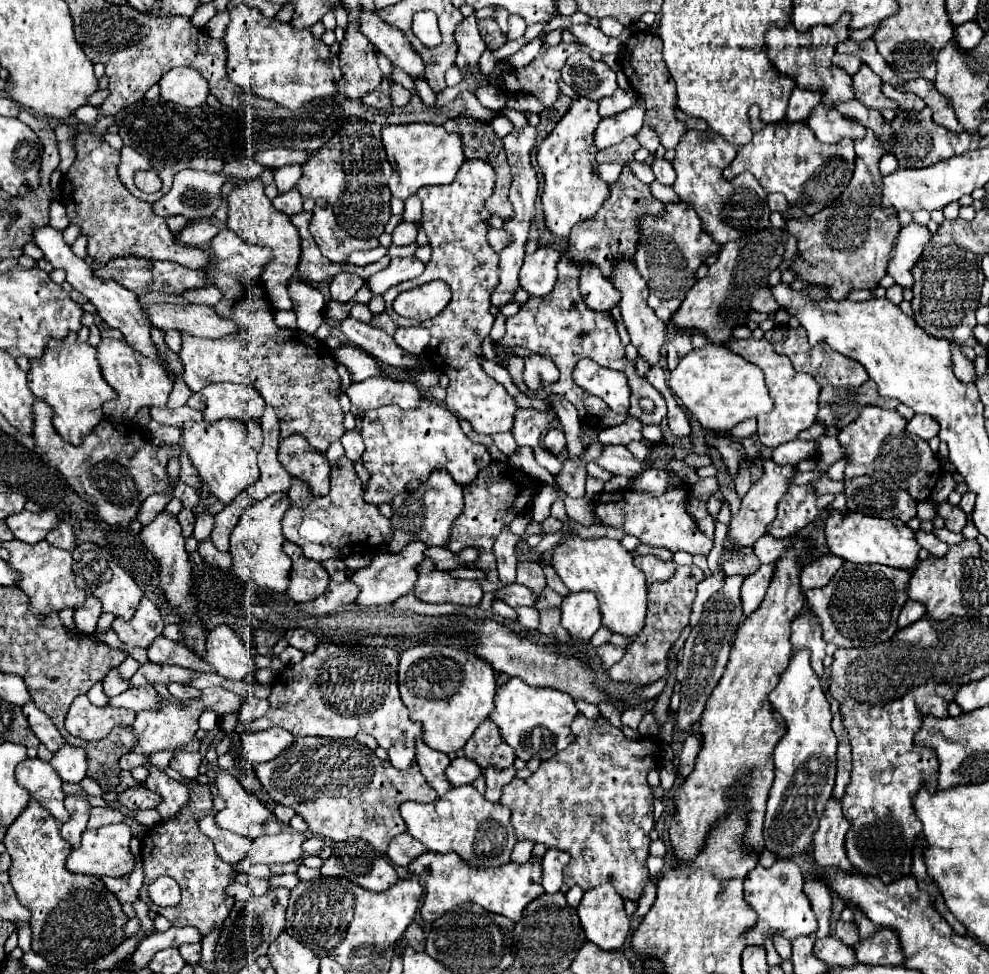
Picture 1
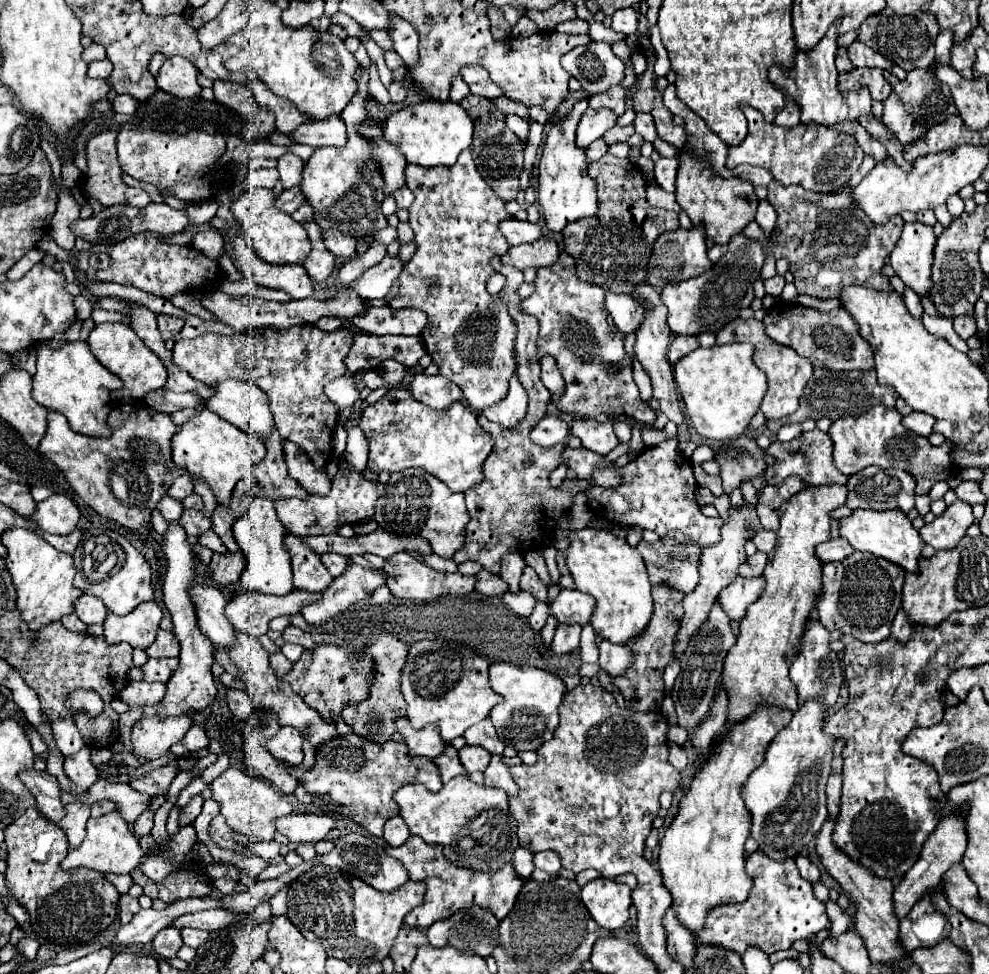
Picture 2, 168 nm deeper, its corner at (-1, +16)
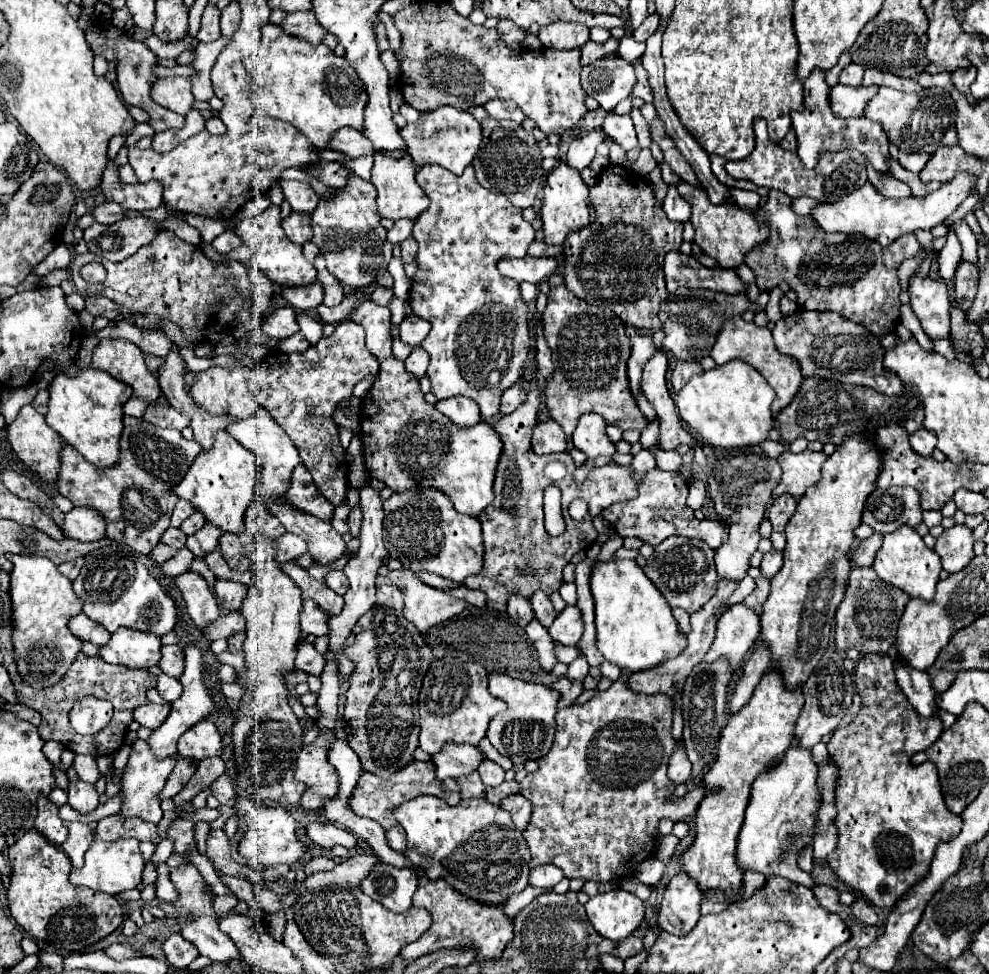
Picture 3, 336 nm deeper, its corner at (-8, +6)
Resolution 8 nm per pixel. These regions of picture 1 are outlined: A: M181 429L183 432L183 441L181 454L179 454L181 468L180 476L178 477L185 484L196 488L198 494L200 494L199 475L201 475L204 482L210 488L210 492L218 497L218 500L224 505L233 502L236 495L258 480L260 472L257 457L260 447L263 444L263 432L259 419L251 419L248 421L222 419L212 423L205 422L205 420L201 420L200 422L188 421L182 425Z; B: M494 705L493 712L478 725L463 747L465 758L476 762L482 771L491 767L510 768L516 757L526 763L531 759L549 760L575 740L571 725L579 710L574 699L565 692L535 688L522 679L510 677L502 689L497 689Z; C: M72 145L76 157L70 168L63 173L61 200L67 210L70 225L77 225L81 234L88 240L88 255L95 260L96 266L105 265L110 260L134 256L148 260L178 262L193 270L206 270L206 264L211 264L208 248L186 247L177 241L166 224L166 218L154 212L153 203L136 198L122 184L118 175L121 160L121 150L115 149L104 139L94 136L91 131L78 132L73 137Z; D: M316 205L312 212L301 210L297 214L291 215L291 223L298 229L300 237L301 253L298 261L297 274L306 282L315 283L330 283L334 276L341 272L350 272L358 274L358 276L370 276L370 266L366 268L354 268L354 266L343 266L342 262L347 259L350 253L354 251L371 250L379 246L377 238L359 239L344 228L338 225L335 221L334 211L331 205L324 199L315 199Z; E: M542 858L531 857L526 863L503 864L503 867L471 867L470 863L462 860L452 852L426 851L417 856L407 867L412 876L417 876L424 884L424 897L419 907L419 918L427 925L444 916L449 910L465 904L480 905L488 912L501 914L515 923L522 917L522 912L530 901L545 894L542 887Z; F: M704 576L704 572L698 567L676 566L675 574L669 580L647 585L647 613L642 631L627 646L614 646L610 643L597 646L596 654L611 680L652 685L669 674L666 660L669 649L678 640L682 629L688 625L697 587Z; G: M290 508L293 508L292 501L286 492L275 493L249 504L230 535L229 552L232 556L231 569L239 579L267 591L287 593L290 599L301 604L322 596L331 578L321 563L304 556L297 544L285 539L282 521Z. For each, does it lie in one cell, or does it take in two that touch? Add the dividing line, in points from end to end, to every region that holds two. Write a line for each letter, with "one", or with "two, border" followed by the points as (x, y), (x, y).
A: two, border (182, 446), (187, 453), (191, 465), (199, 474)
B: two, border (489, 716), (497, 727), (500, 736), (516, 756)
C: one
D: two, border (313, 211), (309, 225), (310, 235), (326, 258), (333, 262), (341, 263)
E: one
F: two, border (627, 646), (621, 658), (608, 671)
G: two, border (285, 539), (282, 550), (291, 562), (288, 573), (287, 592)

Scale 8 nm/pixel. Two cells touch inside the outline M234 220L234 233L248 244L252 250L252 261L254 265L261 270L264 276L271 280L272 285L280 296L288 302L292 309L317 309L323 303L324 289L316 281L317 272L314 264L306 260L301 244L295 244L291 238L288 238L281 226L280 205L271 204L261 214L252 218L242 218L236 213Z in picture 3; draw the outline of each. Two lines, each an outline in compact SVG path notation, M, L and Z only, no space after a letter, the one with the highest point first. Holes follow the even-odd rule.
M271 204L261 214L252 218L242 218L236 213L234 220L234 233L248 244L252 250L252 261L254 265L261 270L264 276L271 280L272 285L279 286L299 286L306 285L316 281L317 272L314 264L306 260L301 244L295 244L291 238L288 238L281 226L280 205Z
M318 281L299 286L279 285L275 290L292 309L317 309L323 303L324 289Z

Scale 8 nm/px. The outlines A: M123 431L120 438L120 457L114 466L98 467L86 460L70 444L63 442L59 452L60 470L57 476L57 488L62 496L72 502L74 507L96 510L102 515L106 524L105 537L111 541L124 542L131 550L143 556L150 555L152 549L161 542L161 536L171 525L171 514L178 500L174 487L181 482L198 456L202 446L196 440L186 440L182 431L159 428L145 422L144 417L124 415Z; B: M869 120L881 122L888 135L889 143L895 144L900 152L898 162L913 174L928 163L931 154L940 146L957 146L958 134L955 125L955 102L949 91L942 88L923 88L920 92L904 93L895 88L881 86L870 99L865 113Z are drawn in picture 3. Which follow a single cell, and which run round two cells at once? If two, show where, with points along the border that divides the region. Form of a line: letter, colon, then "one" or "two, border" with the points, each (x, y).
A: one
B: two, border (900, 151), (922, 151), (929, 155)

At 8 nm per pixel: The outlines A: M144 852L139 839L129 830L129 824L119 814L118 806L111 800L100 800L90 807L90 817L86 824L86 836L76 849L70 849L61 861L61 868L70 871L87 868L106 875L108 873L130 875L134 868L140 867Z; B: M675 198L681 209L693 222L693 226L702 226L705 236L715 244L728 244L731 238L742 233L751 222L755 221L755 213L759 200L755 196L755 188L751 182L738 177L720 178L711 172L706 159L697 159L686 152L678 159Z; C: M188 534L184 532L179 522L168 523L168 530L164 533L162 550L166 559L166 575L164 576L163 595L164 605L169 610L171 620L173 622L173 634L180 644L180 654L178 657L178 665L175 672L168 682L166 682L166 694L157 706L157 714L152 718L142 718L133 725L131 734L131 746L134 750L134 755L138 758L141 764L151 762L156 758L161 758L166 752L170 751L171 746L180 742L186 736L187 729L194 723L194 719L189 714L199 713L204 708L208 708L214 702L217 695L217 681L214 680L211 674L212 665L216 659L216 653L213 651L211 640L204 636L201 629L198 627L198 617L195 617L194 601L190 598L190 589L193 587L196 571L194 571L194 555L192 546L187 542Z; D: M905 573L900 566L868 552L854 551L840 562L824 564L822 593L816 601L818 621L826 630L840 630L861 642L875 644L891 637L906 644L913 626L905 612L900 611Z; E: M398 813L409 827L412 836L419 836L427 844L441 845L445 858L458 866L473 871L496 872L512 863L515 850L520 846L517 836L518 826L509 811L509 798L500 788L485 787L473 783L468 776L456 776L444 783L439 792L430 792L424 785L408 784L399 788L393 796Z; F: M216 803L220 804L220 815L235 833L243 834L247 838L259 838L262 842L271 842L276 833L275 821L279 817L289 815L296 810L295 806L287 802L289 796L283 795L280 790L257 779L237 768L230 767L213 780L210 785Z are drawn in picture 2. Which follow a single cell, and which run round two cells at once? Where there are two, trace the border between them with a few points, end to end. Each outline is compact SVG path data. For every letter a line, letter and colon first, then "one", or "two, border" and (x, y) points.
A: two, border (117, 811), (110, 811), (99, 817), (90, 817)
B: one
C: two, border (156, 714), (160, 719), (182, 714), (188, 715)
D: two, border (899, 611), (891, 621), (890, 636)
E: one
F: one

